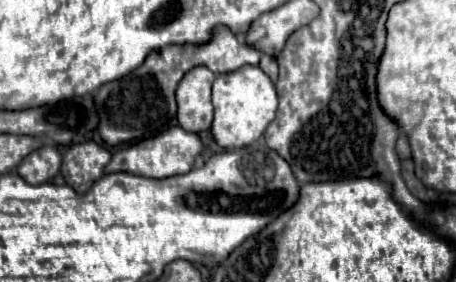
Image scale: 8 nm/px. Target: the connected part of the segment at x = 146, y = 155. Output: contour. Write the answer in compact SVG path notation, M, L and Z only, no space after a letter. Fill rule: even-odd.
M170 127L164 133L160 133L158 137L152 139L144 139L138 141L130 147L124 147L120 151L116 151L110 159L110 163L106 165L104 173L116 173L116 171L124 171L124 173L132 173L132 175L142 175L142 177L156 177L156 179L164 179L164 177L172 177L172 175L182 175L188 173L194 165L196 155L202 151L202 143L198 139L198 135L184 131L182 127Z

